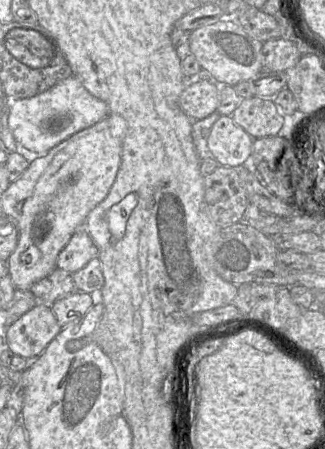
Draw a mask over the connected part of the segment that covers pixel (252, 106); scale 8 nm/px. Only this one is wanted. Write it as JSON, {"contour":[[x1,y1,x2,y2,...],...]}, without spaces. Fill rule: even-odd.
{"contour":[[257,96,242,99,231,116,253,139,276,136,285,123,285,115,272,98]]}

